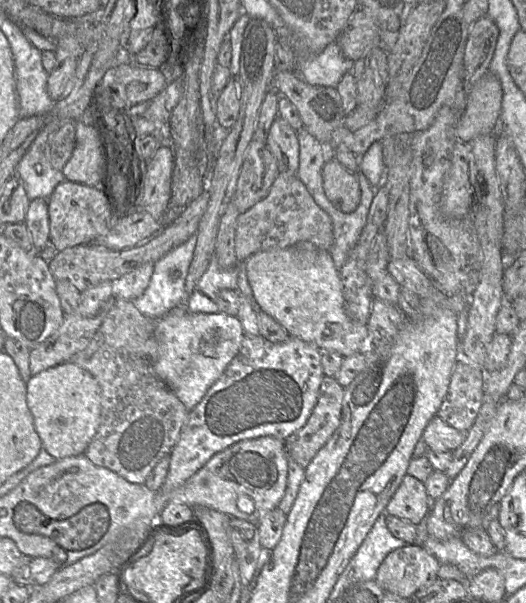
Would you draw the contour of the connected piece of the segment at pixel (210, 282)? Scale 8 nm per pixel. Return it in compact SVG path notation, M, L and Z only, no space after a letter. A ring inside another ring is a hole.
M214 255L205 273L198 280L196 289L216 300L221 289L238 289L239 265L223 268Z

